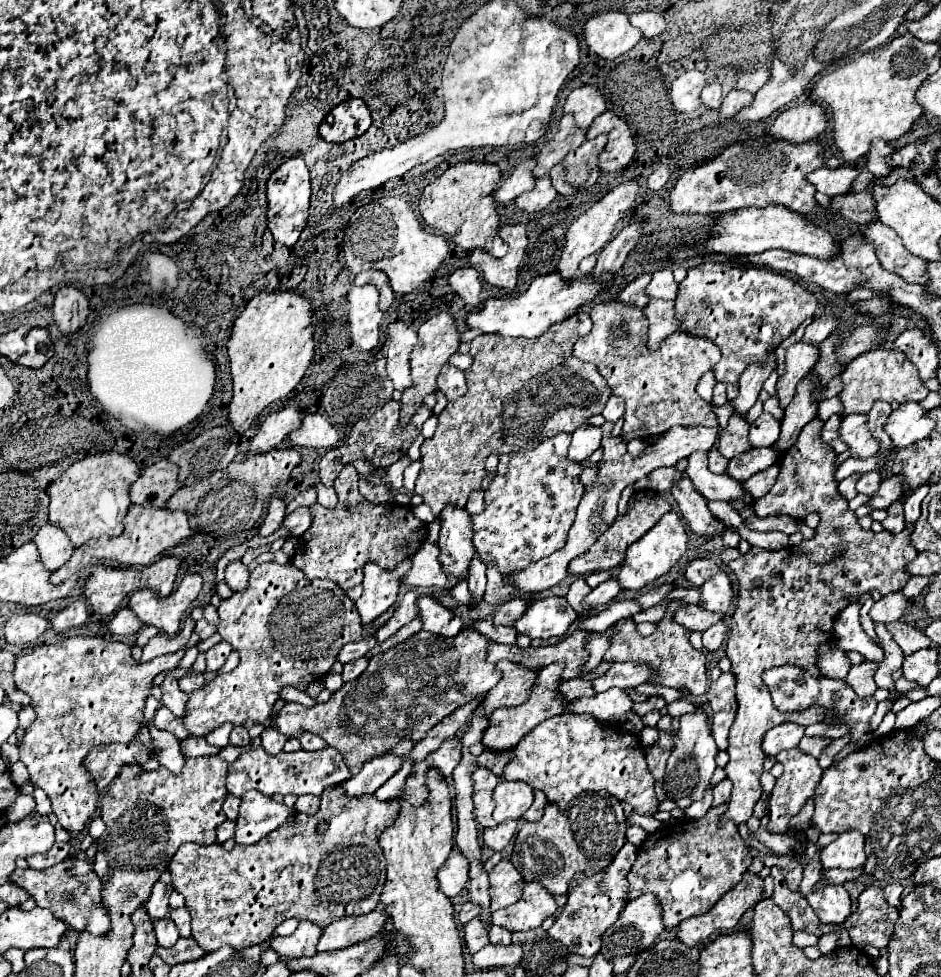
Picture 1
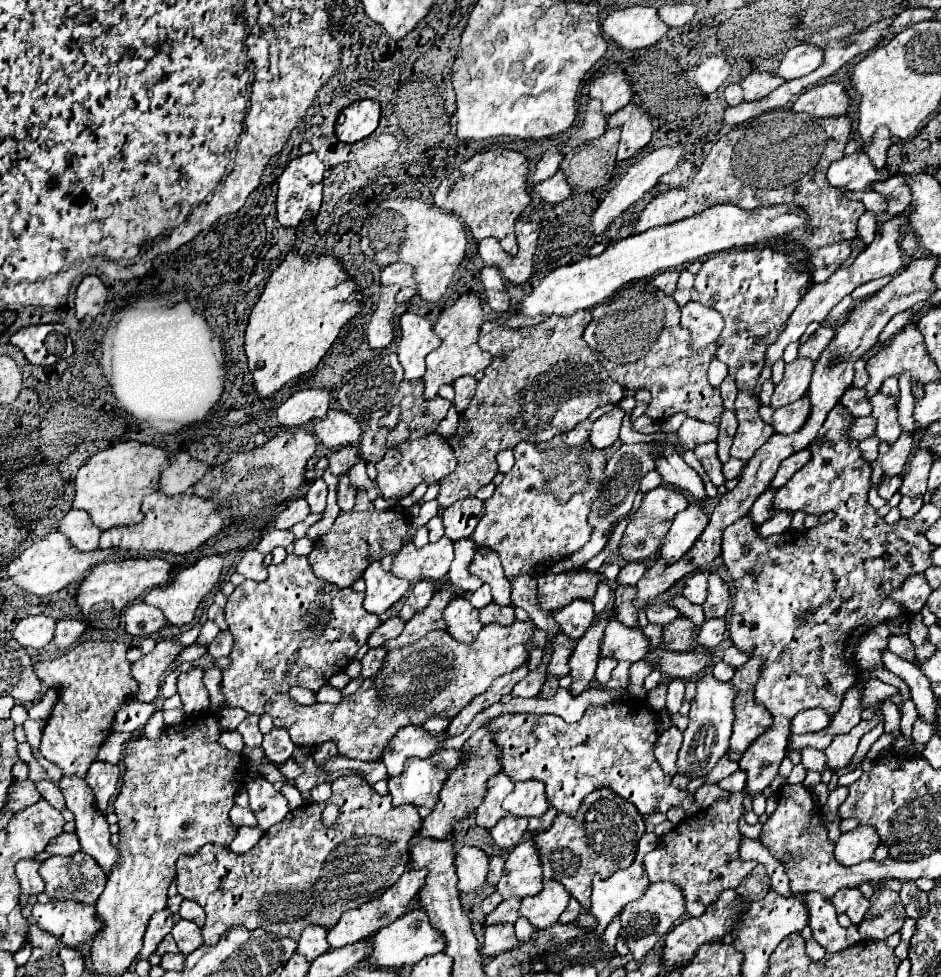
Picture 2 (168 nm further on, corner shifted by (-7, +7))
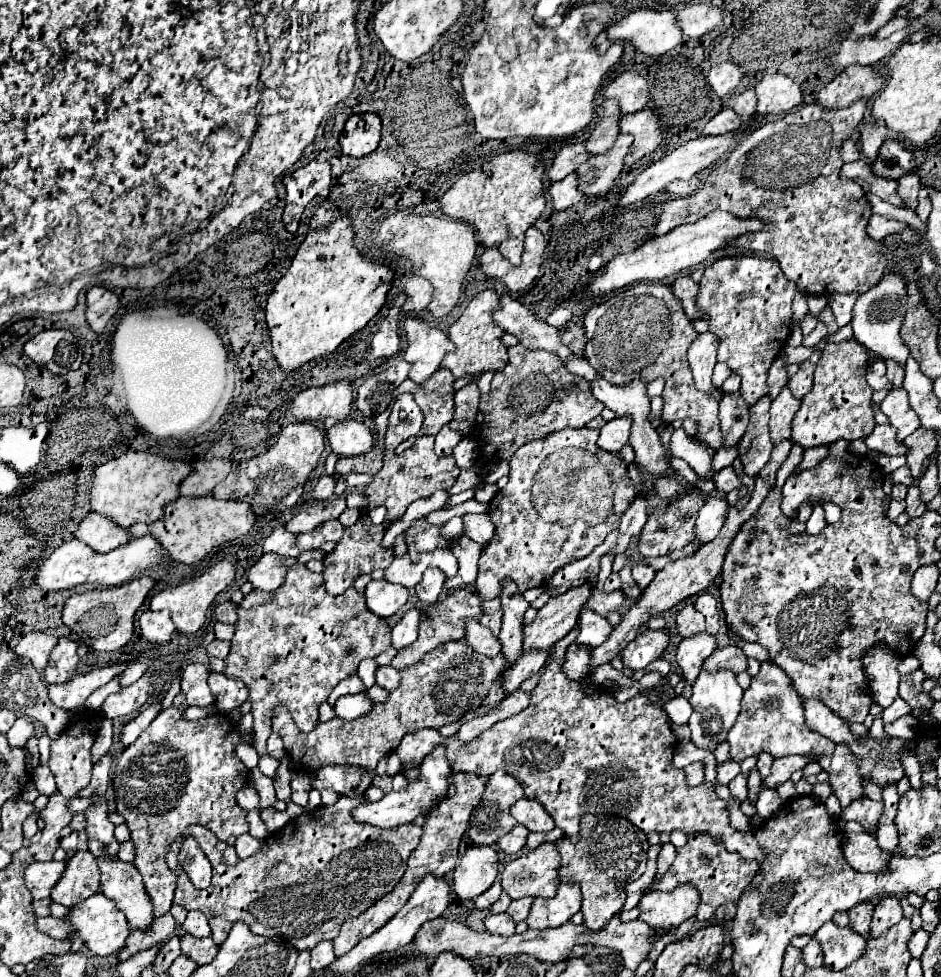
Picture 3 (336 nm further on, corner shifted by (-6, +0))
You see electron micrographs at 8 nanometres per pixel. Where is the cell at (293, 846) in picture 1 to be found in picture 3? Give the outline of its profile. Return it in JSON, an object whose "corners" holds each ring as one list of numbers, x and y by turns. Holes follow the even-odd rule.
{"corners":[[341,796,339,802,333,806,319,806,311,812,305,812,293,818,291,822,287,822,287,826,283,826,283,830,279,830,279,834,271,834,267,840,263,840,261,848,249,858,239,858,235,848,219,842,209,828,199,824,189,826,185,836,197,838,201,850,213,864,213,880,207,890,193,888,191,880,187,878,187,874,177,862,177,852,185,836,175,840,165,858,169,870,177,874,175,904,187,910,203,912,211,926,211,938,219,944,227,938,231,926,239,920,247,922,255,934,261,934,265,938,289,940,297,950,311,950,321,940,335,940,345,920,357,918,371,904,375,904,387,892,395,888,395,884,405,874,409,854,415,850,421,838,421,828,415,824,403,824,403,828,395,828,395,830,379,830,375,826,361,826,359,822,351,818,351,810,363,800,365,796,359,796,359,798]]}

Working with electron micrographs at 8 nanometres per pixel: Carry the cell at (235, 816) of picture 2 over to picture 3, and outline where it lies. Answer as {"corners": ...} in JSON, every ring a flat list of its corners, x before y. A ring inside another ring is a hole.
{"corners":[[253,810,253,812,249,812,249,816,247,816,247,820,249,820,249,826,251,826,251,830,249,830,249,834,251,834,253,838,257,838,257,840,265,840,265,838,269,836,269,830,267,830,267,826,263,824,263,820,259,818,259,814,257,814,257,810]]}

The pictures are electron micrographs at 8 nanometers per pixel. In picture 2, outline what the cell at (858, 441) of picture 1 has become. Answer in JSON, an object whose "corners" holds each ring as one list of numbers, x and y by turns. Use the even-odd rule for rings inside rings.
{"corners":[[876,393,870,399,872,405,872,417,876,419,876,437,882,443,892,443,900,437,902,429,896,419,896,401,888,399,882,393]]}

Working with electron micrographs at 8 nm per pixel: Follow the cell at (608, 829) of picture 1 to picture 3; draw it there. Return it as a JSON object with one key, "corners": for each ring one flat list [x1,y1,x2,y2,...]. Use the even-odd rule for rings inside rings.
{"corners":[[589,814,581,818,579,842,573,844,569,838,561,838,557,842,557,850,561,854,561,882,575,882,581,886,581,914,585,926,589,930,603,930,625,904,625,884,641,878,647,862,649,842,645,832,627,822,627,818,605,818]]}

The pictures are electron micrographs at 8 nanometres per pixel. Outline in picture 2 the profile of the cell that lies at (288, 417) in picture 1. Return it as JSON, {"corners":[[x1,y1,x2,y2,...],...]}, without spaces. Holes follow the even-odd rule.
{"corners":[[326,389,298,391,278,407,276,411,278,423,284,429,292,429,292,427,306,425,312,419,324,419,328,411,328,403,330,403,330,397]]}

